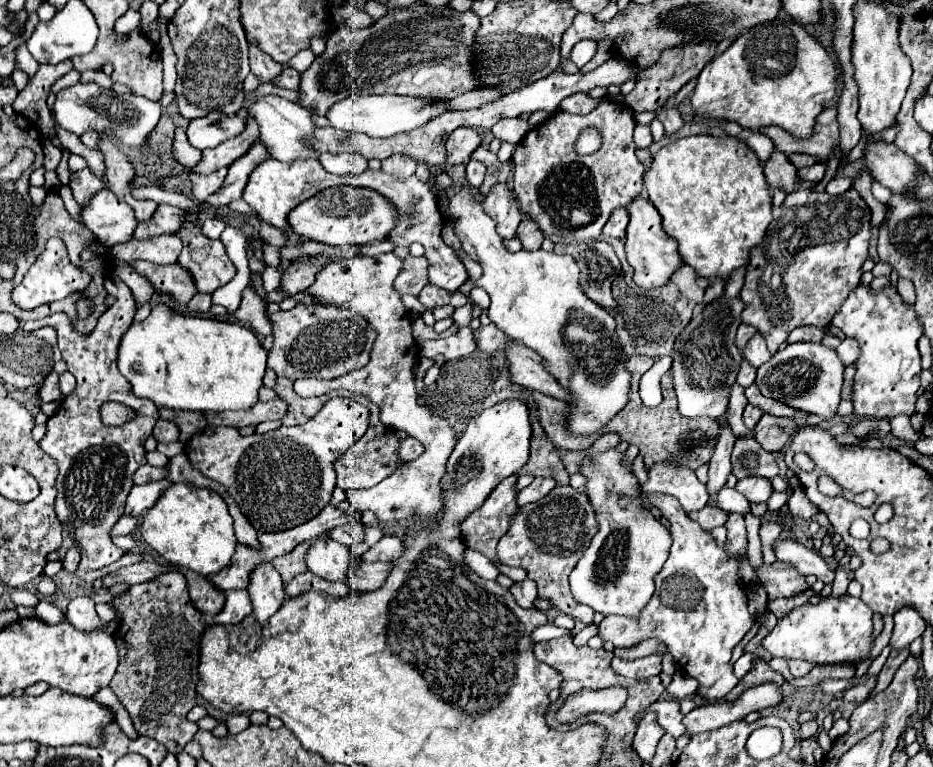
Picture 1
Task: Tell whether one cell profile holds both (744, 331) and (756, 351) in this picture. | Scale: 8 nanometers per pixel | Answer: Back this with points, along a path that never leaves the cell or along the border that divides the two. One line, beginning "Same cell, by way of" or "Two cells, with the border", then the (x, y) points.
Two cells, with the border (741, 351), (744, 350), (746, 344), (756, 335), (757, 331)

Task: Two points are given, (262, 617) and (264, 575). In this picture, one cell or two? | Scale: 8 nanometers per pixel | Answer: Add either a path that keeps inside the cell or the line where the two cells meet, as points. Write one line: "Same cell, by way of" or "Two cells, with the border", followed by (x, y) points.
Same cell, by way of (258, 596)

